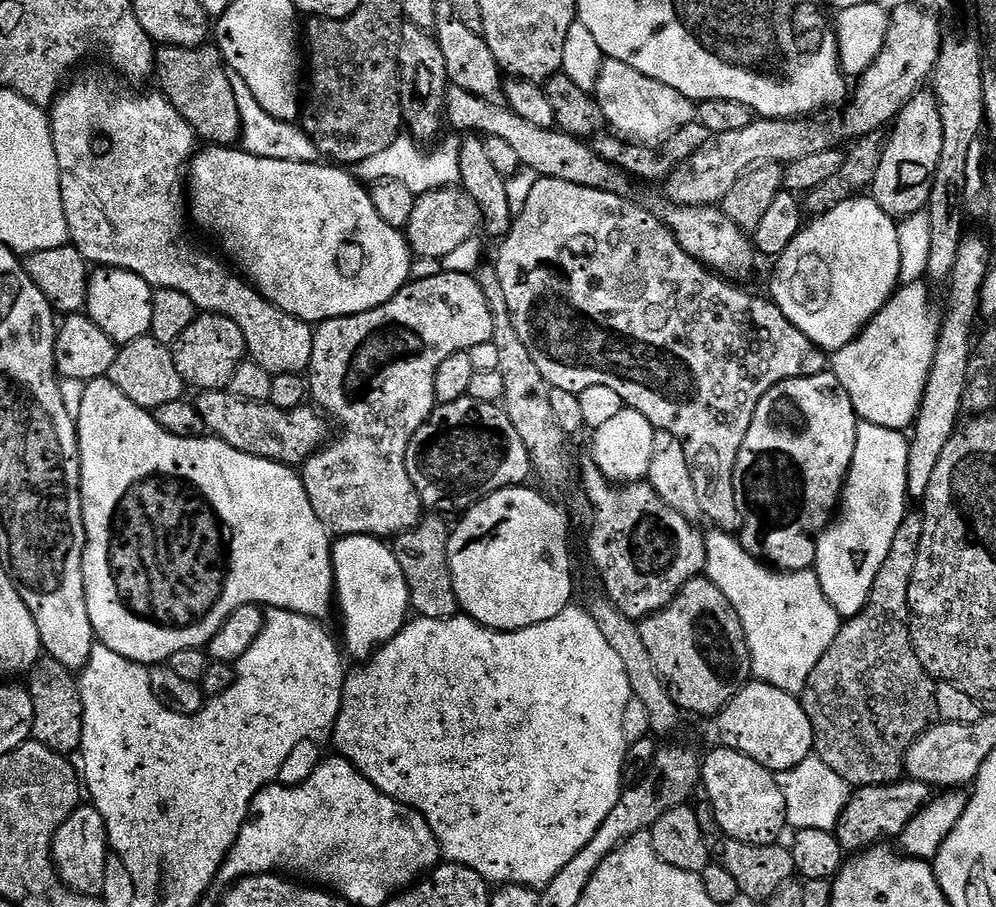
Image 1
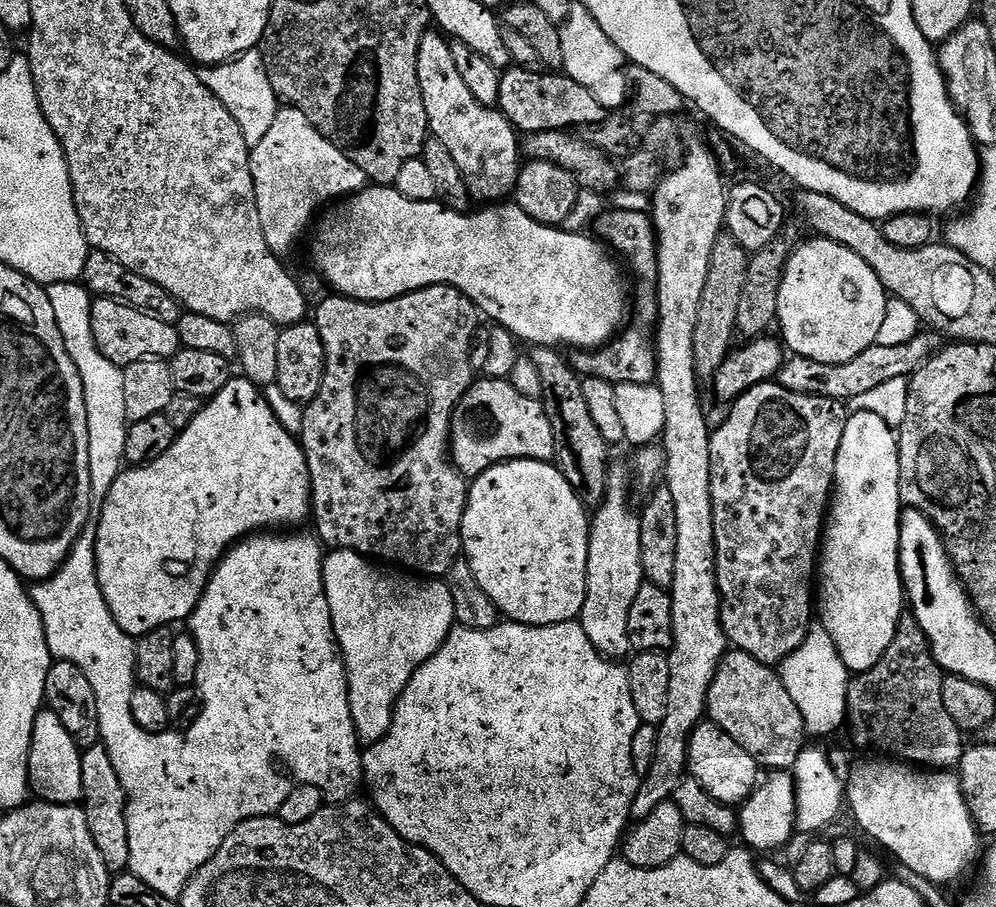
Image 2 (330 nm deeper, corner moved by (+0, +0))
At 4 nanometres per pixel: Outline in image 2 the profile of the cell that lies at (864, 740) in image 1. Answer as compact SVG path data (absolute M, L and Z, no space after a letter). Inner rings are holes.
M912 628L912 638L906 638L906 632L900 634L900 640L890 654L884 654L882 659L873 666L872 674L867 671L855 675L850 681L847 692L848 731L856 745L862 748L876 748L884 750L905 763L916 766L933 768L936 770L955 769L964 756L966 738L964 733L954 722L954 718L946 711L942 700L943 671L936 660L931 657L924 662L922 654L922 640L916 636Z

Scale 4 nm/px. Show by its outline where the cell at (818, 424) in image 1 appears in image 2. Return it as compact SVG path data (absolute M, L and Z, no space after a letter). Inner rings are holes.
M779 382L756 384L744 392L731 405L728 417L720 424L720 429L712 432L710 442L710 498L714 510L714 546L716 547L716 585L720 591L720 621L729 645L737 652L750 654L758 662L769 666L779 666L806 638L814 623L814 581L818 576L818 553L824 534L826 513L836 483L836 460L838 446L842 446L842 434L849 418L845 405L839 400L807 396L786 390Z

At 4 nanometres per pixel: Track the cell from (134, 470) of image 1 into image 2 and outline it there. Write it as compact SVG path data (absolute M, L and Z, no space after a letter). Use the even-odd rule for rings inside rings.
M234 378L217 396L211 397L201 407L200 413L188 423L176 436L168 450L156 460L143 466L132 466L121 472L120 477L110 486L110 494L106 494L100 512L100 524L96 529L96 573L98 586L102 590L102 598L106 598L106 606L110 606L110 614L114 614L114 622L122 626L126 635L139 638L159 628L176 626L179 620L187 621L195 612L198 602L204 597L204 591L217 564L223 560L228 549L239 544L241 540L263 533L265 530L280 530L283 524L300 524L313 511L312 479L306 462L304 449L300 441L291 432L287 432L278 422L272 407L268 405L268 397L257 385L249 380Z

